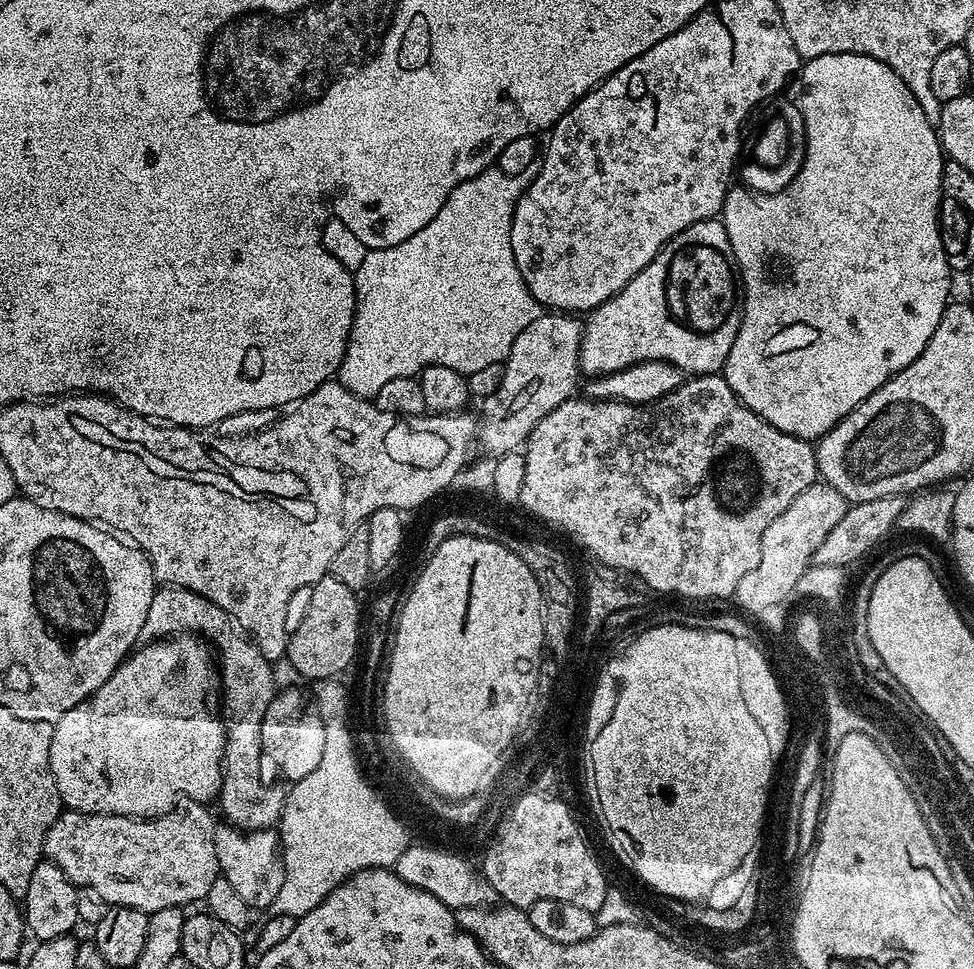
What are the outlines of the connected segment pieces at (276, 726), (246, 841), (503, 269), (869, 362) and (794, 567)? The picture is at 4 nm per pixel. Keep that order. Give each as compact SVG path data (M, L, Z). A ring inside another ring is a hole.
M293 686L277 691L264 715L261 726L261 778L264 782L276 782L279 776L285 776L288 782L299 782L322 759L322 750L326 746L324 725L320 722L304 724L304 696L298 689L299 687Z
M220 826L214 834L214 846L220 863L219 875L224 876L230 886L234 886L237 894L242 894L249 908L271 909L278 898L278 890L282 890L284 877L284 857L277 833L272 830L247 831L240 826Z
M493 166L457 186L446 198L442 210L438 210L438 214L434 214L434 218L430 218L430 222L426 226L422 226L422 230L418 230L418 234L406 238L406 242L398 242L398 246L374 248L363 253L365 256L361 258L360 265L356 268L356 276L354 275L356 313L352 318L348 345L338 373L339 383L343 384L346 390L361 398L374 398L378 394L378 390L382 390L382 386L386 386L386 382L391 382L394 378L416 376L421 368L429 368L432 364L450 366L454 370L467 374L474 370L482 370L482 366L503 364L507 360L510 350L514 346L514 338L518 338L518 334L522 334L522 330L526 330L526 326L530 326L530 322L534 322L542 314L541 305L537 304L530 294L528 284L522 278L522 274L514 262L514 252L510 246L510 226L514 218L514 210L525 187L524 176L512 176L512 182L502 186L500 169Z
M835 52L834 54L822 54L814 59L807 61L801 67L798 73L798 81L800 80L800 116L804 119L804 136L802 132L802 147L804 149L804 160L800 164L800 169L789 187L781 190L781 192L754 192L747 186L729 187L726 198L724 199L724 207L722 209L722 219L724 221L724 229L730 238L730 246L732 247L732 259L735 267L738 269L738 280L742 285L742 315L740 318L740 329L734 338L734 344L730 346L730 354L726 358L722 375L726 383L730 386L730 390L734 390L734 394L740 400L740 403L746 405L754 414L758 414L770 426L774 426L778 431L790 434L799 440L809 442L819 441L829 430L842 418L846 418L851 412L858 407L863 400L870 398L870 394L877 392L880 387L897 372L902 371L906 366L910 366L910 362L914 362L914 358L918 358L918 354L922 354L922 350L926 350L926 342L930 342L930 334L934 334L934 330L938 330L938 322L942 318L942 314L950 303L948 295L952 292L952 279L954 273L948 267L948 259L944 253L944 247L940 241L940 183L944 177L944 165L946 163L945 153L940 147L940 137L937 129L926 118L926 114L922 114L922 106L918 106L918 100L914 98L914 94L910 94L910 88L906 86L906 82L902 82L902 78L898 78L898 74L894 74L894 70L890 70L890 66L886 66L882 62L878 62L878 58L870 58L866 54L854 54L853 52Z
M817 482L811 484L770 526L766 526L766 534L762 534L762 554L758 554L758 566L742 578L736 587L735 603L745 608L743 611L764 612L775 604L783 605L791 597L795 583L808 571L818 546L822 545L827 534L846 514L850 507L849 501L844 499L838 490L828 484Z

